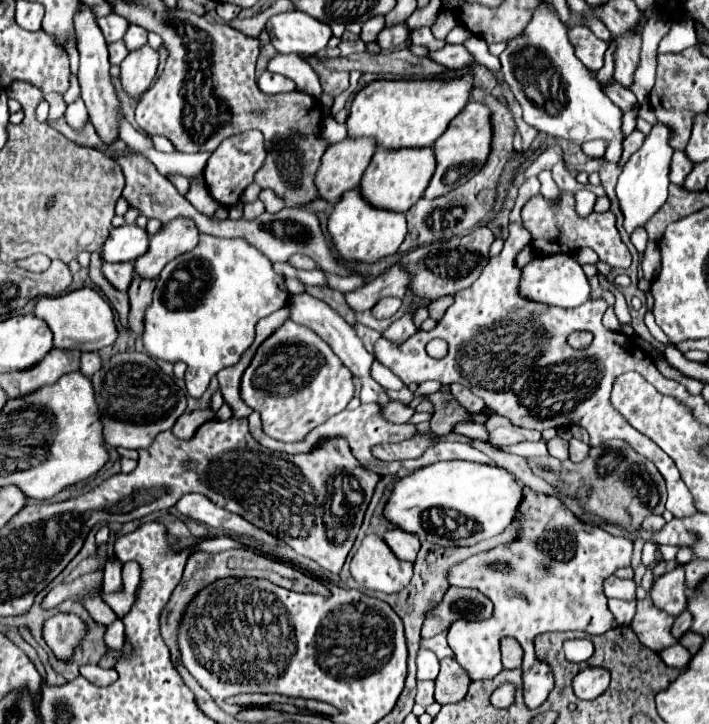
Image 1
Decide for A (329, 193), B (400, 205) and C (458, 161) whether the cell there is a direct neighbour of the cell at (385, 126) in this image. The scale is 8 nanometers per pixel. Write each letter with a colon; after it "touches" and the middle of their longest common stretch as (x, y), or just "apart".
A: touches (365, 136)
B: touches (403, 148)
C: touches (449, 124)

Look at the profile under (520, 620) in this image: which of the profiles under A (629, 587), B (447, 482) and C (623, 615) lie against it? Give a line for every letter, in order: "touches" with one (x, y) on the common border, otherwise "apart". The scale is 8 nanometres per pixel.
A: touches (603, 584)
B: touches (521, 503)
C: touches (611, 612)

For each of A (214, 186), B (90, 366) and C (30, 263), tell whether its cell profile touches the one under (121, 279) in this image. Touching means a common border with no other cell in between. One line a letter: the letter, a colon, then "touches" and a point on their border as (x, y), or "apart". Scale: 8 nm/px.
A: apart
B: apart
C: apart

